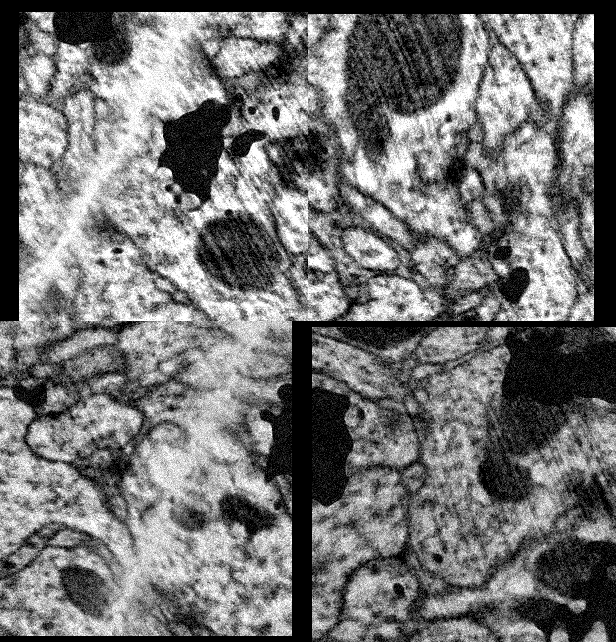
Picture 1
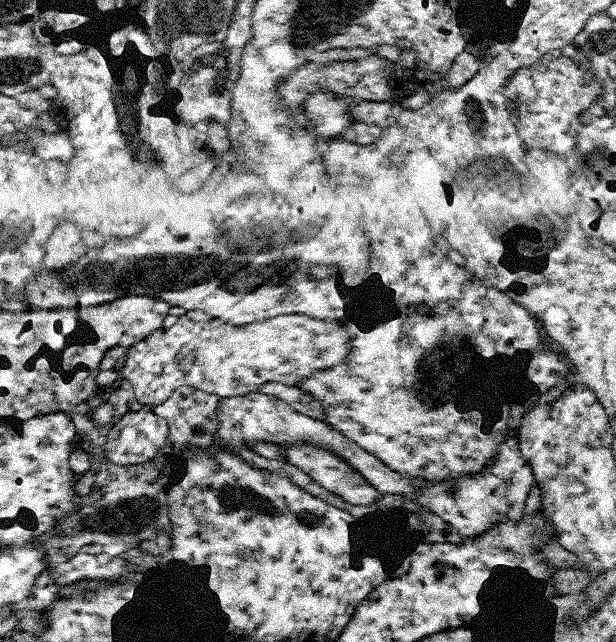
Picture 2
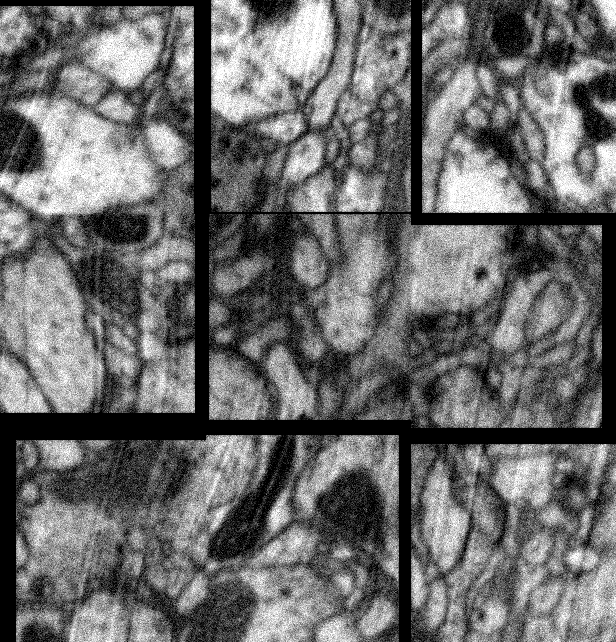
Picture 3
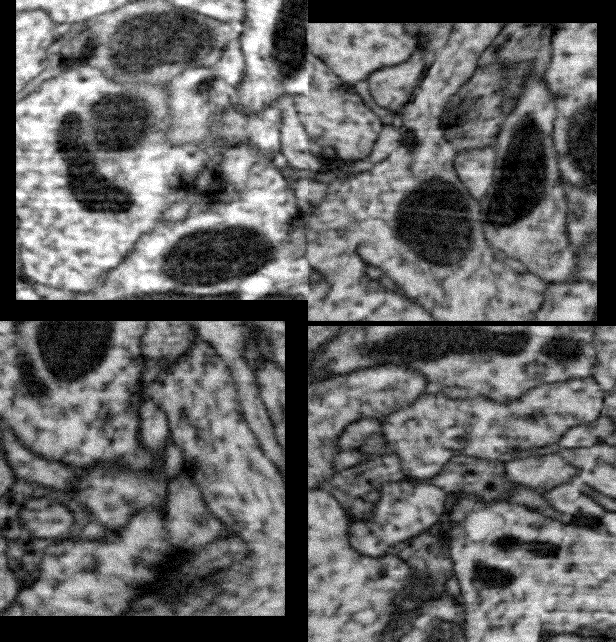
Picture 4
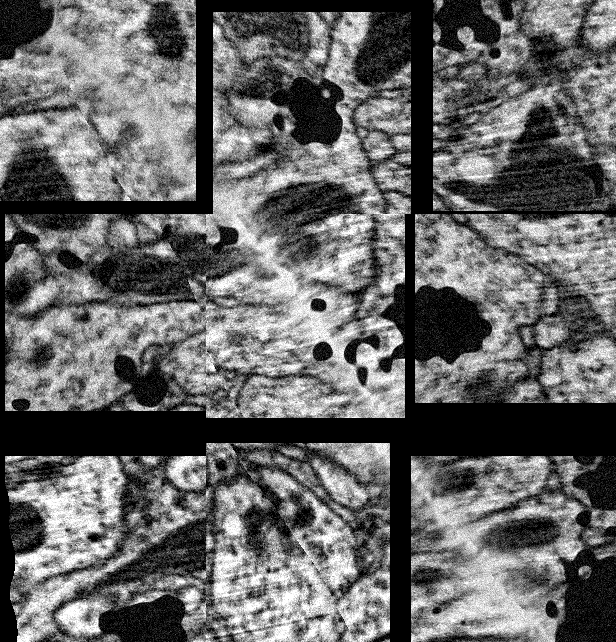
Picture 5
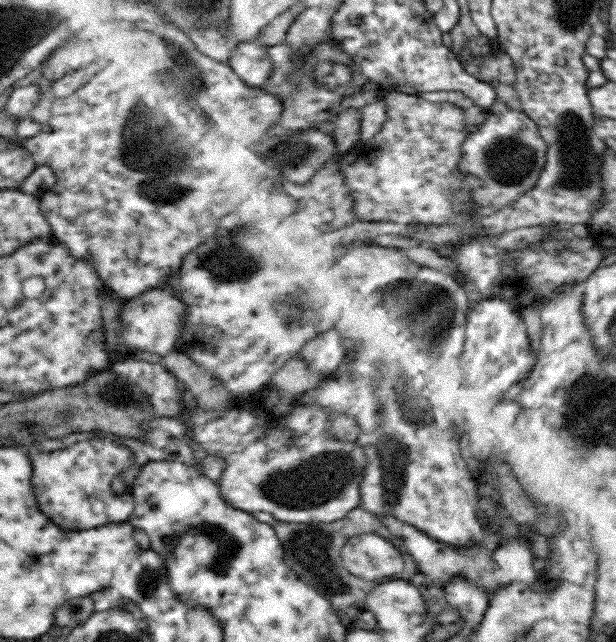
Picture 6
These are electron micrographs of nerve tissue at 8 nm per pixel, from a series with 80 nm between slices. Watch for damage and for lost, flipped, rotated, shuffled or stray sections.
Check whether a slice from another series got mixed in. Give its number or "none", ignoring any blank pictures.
3

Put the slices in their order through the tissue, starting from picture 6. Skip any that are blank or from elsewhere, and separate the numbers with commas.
6, 1, 4, 2, 5

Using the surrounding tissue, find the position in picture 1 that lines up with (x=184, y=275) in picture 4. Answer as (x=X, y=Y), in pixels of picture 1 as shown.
(x=553, y=583)

